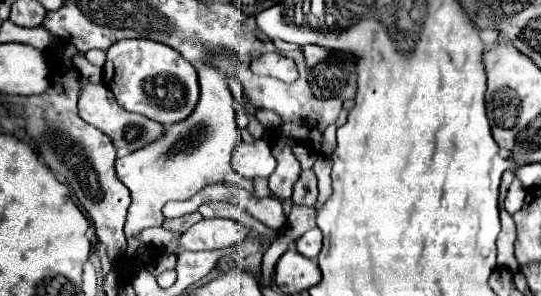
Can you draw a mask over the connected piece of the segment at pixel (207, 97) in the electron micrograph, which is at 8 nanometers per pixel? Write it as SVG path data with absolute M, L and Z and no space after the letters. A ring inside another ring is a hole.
M199 65L197 75L201 95L189 119L173 123L163 131L159 139L155 139L147 147L141 147L139 151L133 151L131 155L119 157L115 163L117 177L131 191L131 205L125 223L125 257L135 265L135 269L139 269L139 255L145 249L143 241L139 239L139 233L147 227L159 225L159 211L167 201L191 199L203 187L215 183L237 185L251 193L255 191L253 181L243 179L231 167L231 155L241 143L241 131L235 121L235 99L227 85L227 75L223 75L223 71L211 65Z

